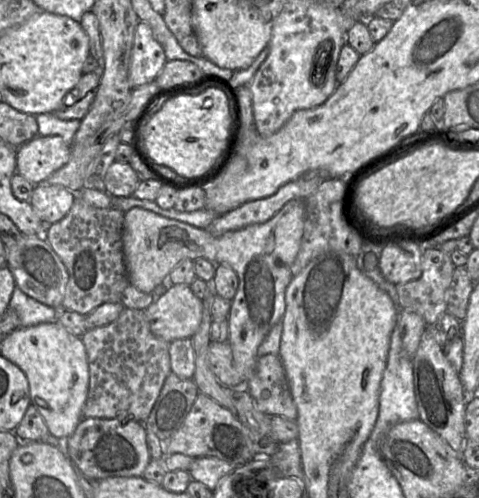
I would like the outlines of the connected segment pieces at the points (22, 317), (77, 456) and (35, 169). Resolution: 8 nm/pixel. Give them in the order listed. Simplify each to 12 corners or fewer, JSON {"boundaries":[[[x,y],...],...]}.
{"boundaries":[[[18,286],[9,308],[22,327],[57,321],[60,311]],[[82,419],[66,456],[86,477],[141,477],[144,423]],[[61,136],[16,150],[16,173],[43,183],[70,159]]]}

